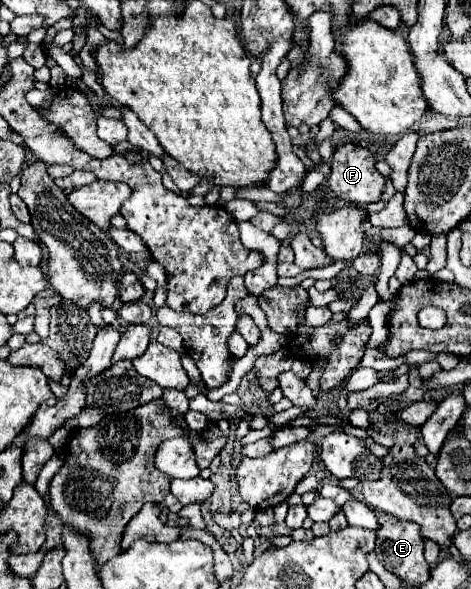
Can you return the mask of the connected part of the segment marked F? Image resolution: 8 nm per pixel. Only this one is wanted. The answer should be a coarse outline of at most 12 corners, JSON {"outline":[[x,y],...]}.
{"outline":[[336,146],[326,180],[338,198],[366,206],[386,180],[370,150]]}

